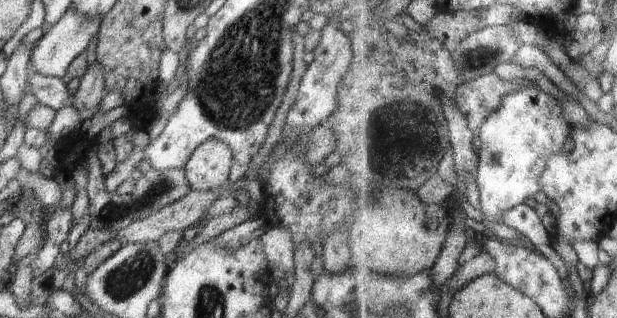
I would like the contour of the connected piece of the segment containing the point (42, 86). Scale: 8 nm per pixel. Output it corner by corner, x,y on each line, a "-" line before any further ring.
30,69
27,82
30,83
32,94
44,106
57,108
59,106
73,104
66,84
58,77
42,76
40,72
35,72

